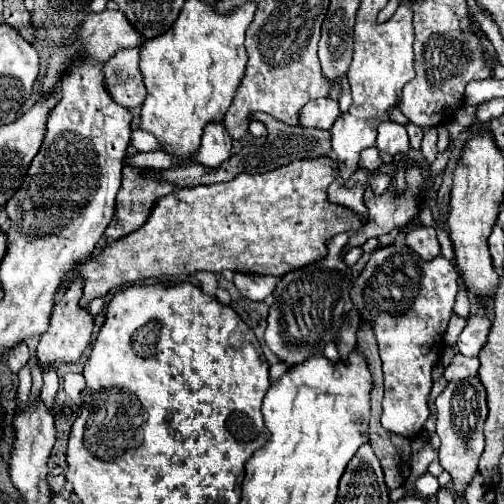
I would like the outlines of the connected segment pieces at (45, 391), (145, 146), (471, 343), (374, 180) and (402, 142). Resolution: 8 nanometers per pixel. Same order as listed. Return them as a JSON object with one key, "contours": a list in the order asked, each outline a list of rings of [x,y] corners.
{"contours":[[[[44,371],[44,387],[42,387],[42,393],[40,393],[40,401],[48,409],[52,409],[52,405],[54,405],[56,391],[58,391],[58,375],[56,375],[56,371]]],[[[134,129],[132,131],[130,145],[136,151],[158,151],[158,141],[154,141],[154,137],[146,135],[146,131],[142,131],[142,129]]],[[[470,315],[466,319],[466,327],[458,337],[456,349],[466,357],[478,357],[486,345],[492,321],[484,315]]],[[[374,175],[370,177],[370,187],[374,193],[384,193],[392,185],[392,175]]],[[[386,121],[378,127],[378,143],[376,147],[388,155],[398,155],[398,153],[408,153],[410,151],[410,141],[408,133],[402,125],[394,121]]]]}

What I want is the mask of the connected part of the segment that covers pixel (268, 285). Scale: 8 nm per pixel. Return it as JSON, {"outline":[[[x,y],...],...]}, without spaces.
{"outline":[[[234,273],[236,289],[250,301],[264,301],[276,287],[278,277],[260,277],[260,275],[238,275]]]}

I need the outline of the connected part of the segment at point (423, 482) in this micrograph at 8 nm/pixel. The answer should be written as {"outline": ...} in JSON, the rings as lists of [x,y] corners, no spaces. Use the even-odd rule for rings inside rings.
{"outline":[[[430,473],[422,475],[422,477],[416,481],[416,491],[418,491],[418,493],[424,497],[424,499],[434,497],[434,495],[438,493],[438,489],[440,489],[438,479],[436,479],[434,475],[430,475]]]}

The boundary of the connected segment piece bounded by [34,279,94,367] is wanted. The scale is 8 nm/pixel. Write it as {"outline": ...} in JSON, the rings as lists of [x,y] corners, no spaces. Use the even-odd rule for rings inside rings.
{"outline":[[[74,281],[66,293],[60,297],[60,301],[56,301],[54,305],[54,311],[52,311],[52,317],[50,317],[50,327],[48,331],[40,337],[38,341],[38,347],[36,347],[36,361],[40,367],[48,367],[48,365],[70,365],[70,363],[76,363],[84,349],[88,347],[90,343],[90,335],[92,335],[92,329],[94,329],[94,319],[88,315],[88,309],[82,309],[78,305],[82,297],[82,281]]]}

